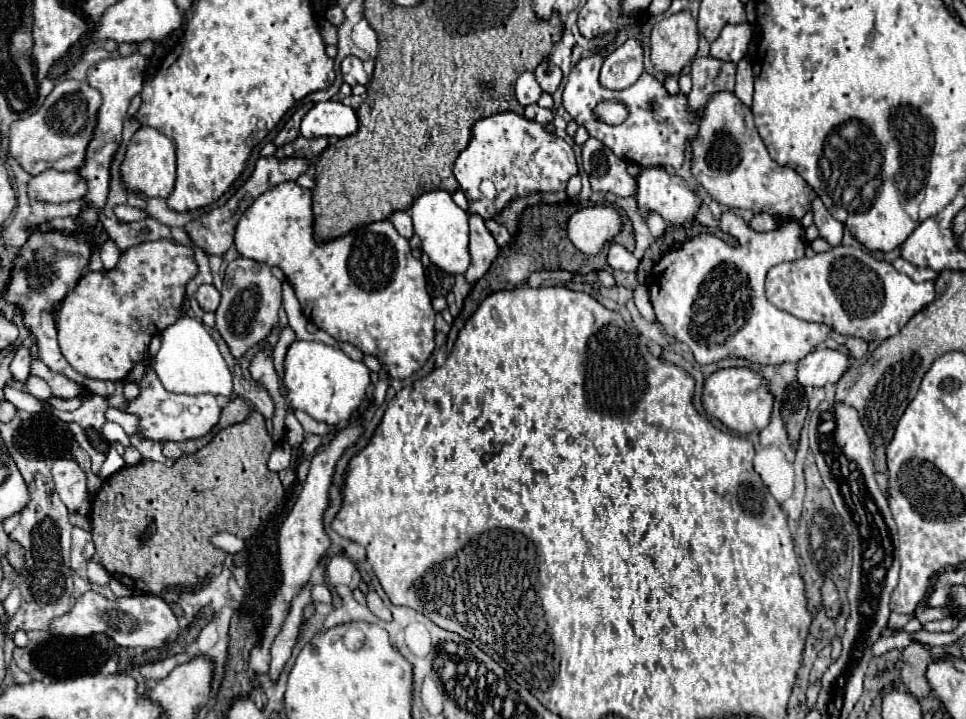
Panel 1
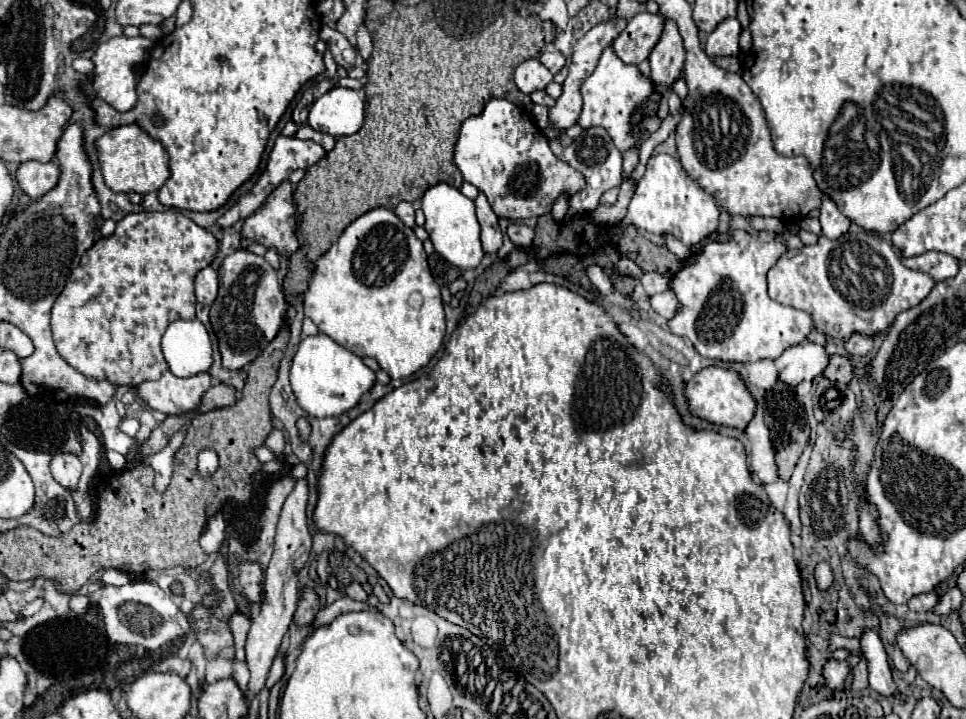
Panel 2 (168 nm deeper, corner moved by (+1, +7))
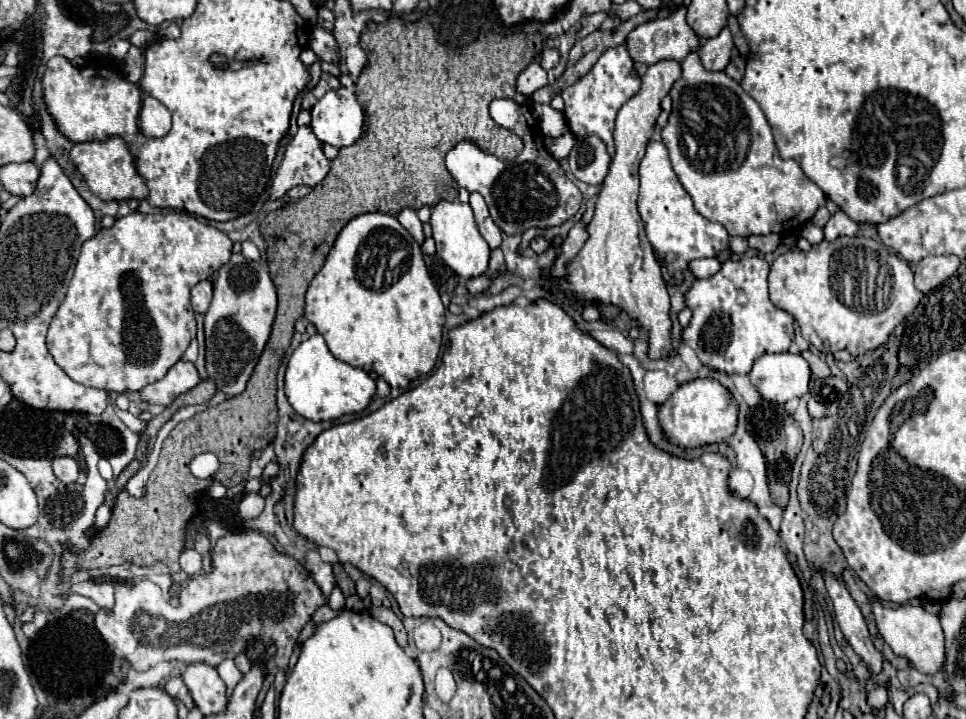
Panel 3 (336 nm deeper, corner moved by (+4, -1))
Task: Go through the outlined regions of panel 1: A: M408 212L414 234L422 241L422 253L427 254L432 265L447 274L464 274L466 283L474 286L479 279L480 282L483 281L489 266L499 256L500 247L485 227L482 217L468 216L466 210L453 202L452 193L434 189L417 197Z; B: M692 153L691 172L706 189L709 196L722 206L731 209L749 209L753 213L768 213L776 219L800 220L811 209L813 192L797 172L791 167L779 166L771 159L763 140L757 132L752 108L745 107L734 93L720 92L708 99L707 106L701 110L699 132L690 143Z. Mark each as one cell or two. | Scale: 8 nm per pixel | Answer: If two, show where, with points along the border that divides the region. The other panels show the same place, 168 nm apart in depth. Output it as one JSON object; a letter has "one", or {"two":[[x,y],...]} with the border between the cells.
{"A":{"two":[[469,216],[467,220],[469,231],[467,249],[470,259],[464,273]]},"B":"one"}

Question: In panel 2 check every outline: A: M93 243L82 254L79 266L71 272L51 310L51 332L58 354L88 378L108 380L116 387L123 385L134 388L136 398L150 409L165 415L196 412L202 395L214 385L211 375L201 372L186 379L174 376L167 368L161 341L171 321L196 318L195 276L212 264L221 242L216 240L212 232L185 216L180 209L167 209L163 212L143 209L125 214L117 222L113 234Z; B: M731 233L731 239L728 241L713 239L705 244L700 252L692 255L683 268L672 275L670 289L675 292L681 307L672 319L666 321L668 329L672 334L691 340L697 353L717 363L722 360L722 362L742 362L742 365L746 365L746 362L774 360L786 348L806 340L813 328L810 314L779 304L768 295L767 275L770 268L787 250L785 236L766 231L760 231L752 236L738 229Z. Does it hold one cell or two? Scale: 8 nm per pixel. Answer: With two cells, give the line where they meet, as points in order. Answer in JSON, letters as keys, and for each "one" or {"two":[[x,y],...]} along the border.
{"A":{"two":[[168,369],[157,379],[141,381],[134,388]]},"B":"one"}

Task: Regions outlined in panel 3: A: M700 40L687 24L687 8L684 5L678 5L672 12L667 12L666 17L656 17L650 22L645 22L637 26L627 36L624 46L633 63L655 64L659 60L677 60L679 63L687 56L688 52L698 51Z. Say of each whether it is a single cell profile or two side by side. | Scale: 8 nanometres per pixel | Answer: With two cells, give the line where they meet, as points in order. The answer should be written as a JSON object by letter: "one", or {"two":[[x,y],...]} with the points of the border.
{"A":"one"}

